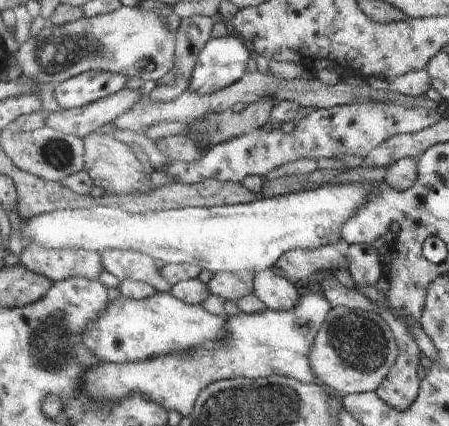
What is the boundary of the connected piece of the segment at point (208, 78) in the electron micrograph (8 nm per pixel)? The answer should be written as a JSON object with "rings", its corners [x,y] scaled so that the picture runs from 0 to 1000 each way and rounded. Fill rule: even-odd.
{"rings":[[[526,85],[474,89],[441,131],[423,207],[445,221],[472,221],[535,192],[552,169],[557,117]]]}

